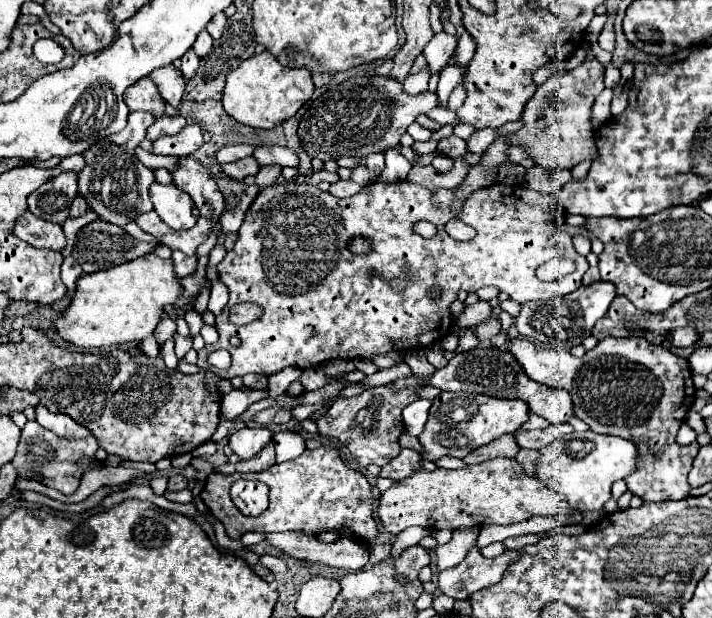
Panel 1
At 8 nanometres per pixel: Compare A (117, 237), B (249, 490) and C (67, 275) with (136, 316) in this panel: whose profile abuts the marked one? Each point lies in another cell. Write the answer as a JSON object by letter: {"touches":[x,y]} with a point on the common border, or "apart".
{"A":{"touches":[119,264]},"B":"apart","C":{"touches":[75,285]}}

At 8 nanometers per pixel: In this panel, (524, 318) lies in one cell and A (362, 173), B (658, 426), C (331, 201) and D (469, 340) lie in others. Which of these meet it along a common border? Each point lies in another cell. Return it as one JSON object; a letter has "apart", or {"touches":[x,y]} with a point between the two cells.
{"A":"apart","B":{"touches":[544,346]},"C":{"touches":[552,298]},"D":"apart"}

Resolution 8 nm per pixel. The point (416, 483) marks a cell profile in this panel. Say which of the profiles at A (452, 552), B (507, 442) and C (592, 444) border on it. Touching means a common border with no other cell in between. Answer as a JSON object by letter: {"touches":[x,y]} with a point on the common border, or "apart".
{"A":{"touches":[465,527]},"B":{"touches":[490,459]},"C":{"touches":[555,491]}}

